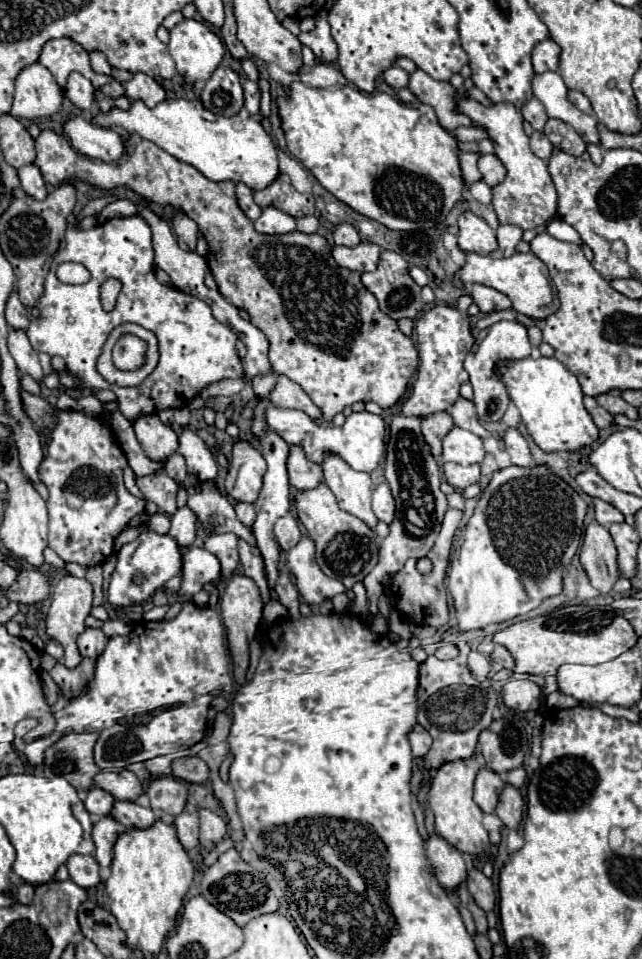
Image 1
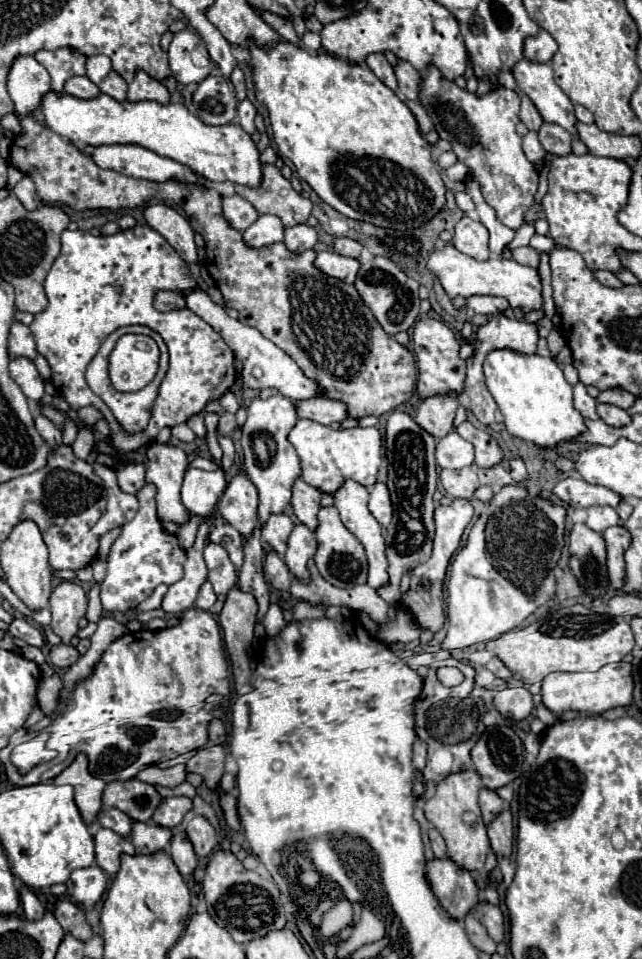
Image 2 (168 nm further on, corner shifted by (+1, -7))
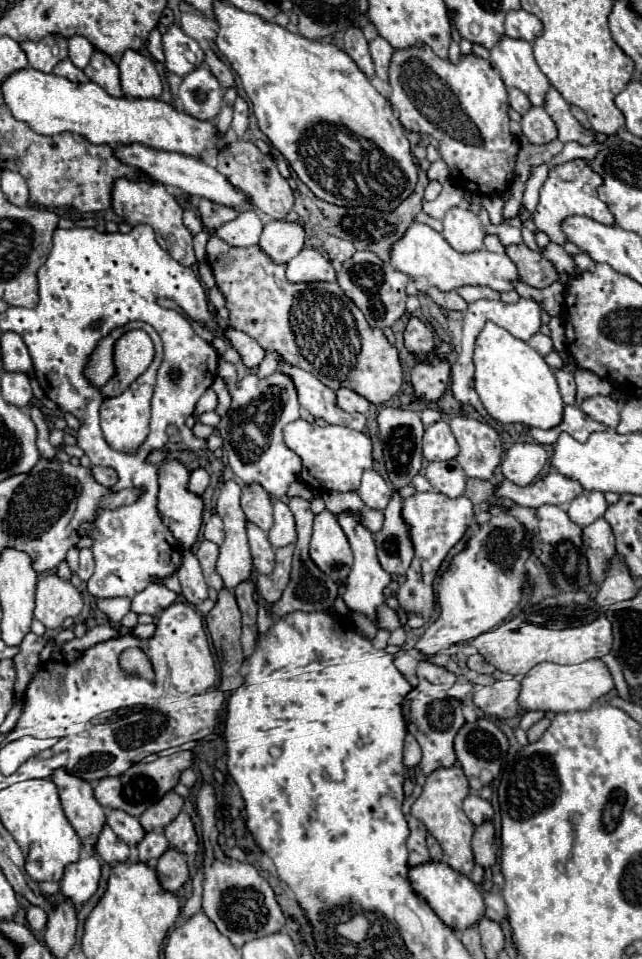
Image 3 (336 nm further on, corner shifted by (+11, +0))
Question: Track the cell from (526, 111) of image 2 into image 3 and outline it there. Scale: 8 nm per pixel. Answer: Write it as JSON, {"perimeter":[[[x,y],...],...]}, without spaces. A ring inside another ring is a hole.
{"perimeter":[[[509,88],[509,106],[513,110],[517,110],[519,114],[525,114],[531,108],[531,102],[529,102],[529,98],[521,90]]]}

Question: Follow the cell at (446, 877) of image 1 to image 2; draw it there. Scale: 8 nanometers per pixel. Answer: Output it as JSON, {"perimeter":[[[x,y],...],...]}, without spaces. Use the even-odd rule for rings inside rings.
{"perimeter":[[[433,859],[427,863],[427,881],[453,919],[465,919],[479,903],[479,889],[467,869],[457,867],[451,859]]]}

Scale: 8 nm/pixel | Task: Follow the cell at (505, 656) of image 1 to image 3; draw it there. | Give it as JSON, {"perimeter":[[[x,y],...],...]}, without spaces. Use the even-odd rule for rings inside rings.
{"perimeter":[[[473,654],[473,656],[469,656],[467,666],[469,666],[471,670],[479,672],[479,674],[493,674],[493,672],[495,672],[495,668],[493,668],[489,662],[485,662],[485,658],[483,658],[481,654]]]}

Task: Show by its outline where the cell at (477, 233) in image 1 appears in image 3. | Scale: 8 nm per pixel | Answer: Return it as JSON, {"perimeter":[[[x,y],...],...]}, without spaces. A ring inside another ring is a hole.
{"perimeter":[[[451,208],[443,218],[443,238],[457,252],[475,252],[483,248],[483,226],[467,208]]]}

